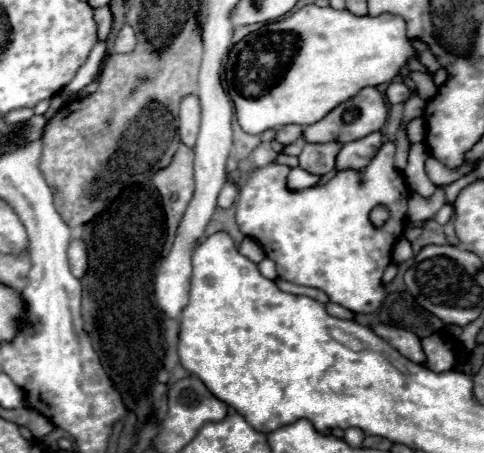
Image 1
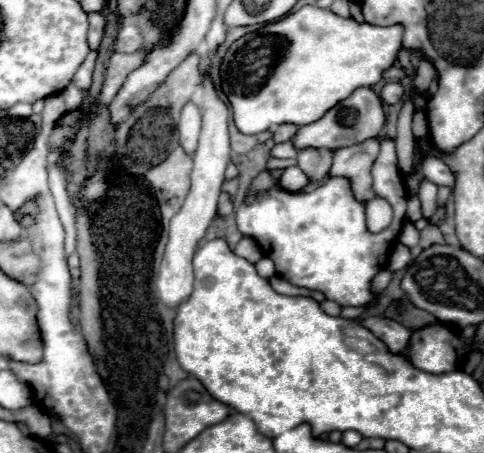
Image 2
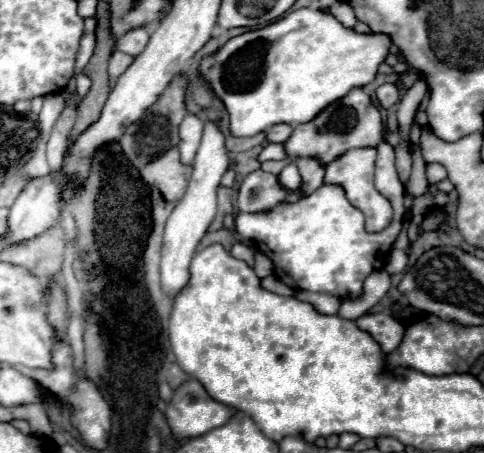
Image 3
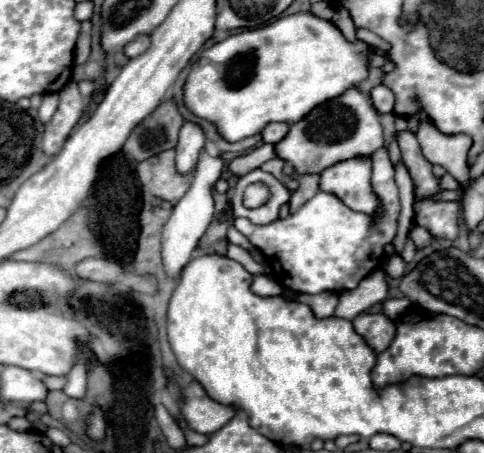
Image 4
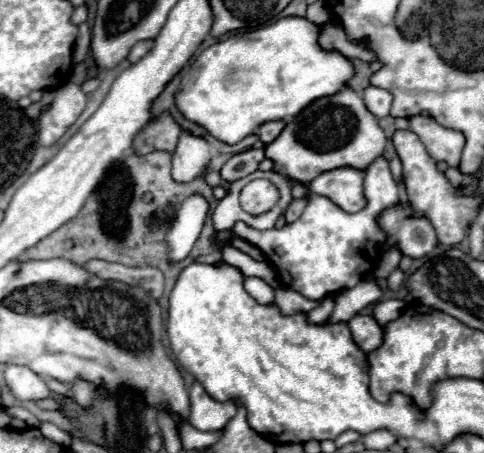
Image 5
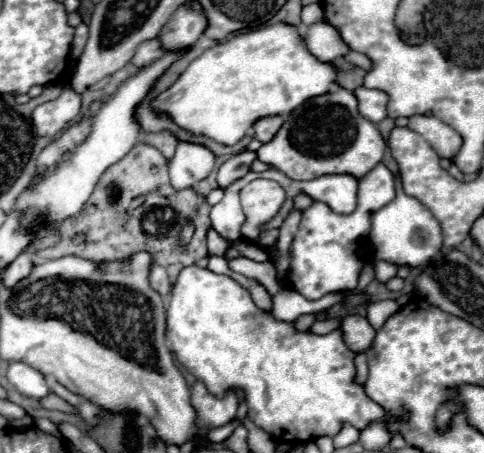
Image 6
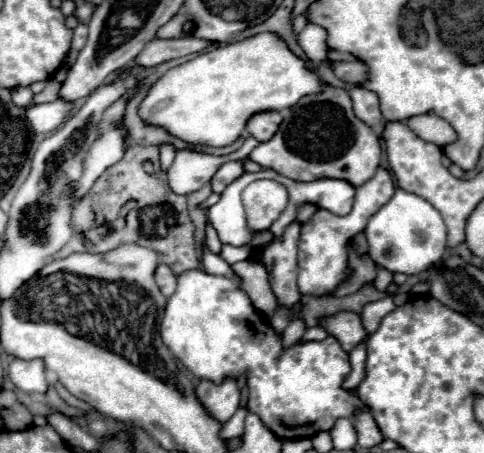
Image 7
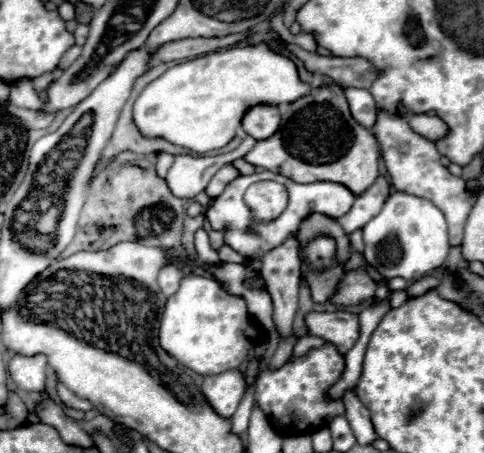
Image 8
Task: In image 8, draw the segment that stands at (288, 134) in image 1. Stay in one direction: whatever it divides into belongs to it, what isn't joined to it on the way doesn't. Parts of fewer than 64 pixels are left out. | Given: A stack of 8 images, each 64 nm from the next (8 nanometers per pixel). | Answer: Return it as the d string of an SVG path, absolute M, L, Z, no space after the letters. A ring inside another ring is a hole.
M254 106L246 112L242 128L256 140L270 138L280 126L280 112L276 106Z

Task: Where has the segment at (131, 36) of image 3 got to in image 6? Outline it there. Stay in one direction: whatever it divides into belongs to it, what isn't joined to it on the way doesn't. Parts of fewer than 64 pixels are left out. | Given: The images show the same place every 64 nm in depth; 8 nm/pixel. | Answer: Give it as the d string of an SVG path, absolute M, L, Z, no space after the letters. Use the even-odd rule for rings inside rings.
M156 38L154 40L146 40L144 44L140 44L140 48L136 48L136 56L132 56L132 64L146 66L146 64L154 62L160 56L162 56L160 42Z

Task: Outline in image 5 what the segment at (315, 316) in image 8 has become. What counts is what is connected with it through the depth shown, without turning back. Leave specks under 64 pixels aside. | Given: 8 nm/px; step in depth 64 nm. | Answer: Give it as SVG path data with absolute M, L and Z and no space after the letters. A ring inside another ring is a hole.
M358 314L348 322L348 326L350 326L354 340L364 352L374 352L376 348L380 348L382 338L384 338L384 328L378 324L374 316Z

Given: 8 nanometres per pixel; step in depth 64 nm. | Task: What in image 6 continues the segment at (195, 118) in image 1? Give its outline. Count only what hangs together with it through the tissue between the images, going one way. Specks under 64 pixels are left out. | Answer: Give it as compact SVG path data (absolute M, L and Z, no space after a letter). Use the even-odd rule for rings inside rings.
M180 142L174 158L170 160L170 182L176 190L196 186L210 174L214 166L214 154L202 144Z

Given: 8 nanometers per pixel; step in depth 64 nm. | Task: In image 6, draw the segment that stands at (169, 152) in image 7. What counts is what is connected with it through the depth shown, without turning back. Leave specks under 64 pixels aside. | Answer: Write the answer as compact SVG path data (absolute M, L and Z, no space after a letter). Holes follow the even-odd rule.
M162 130L162 132L144 132L142 134L142 142L152 144L154 148L158 148L168 160L174 156L174 150L178 146L176 136L172 132L168 132L168 130Z

